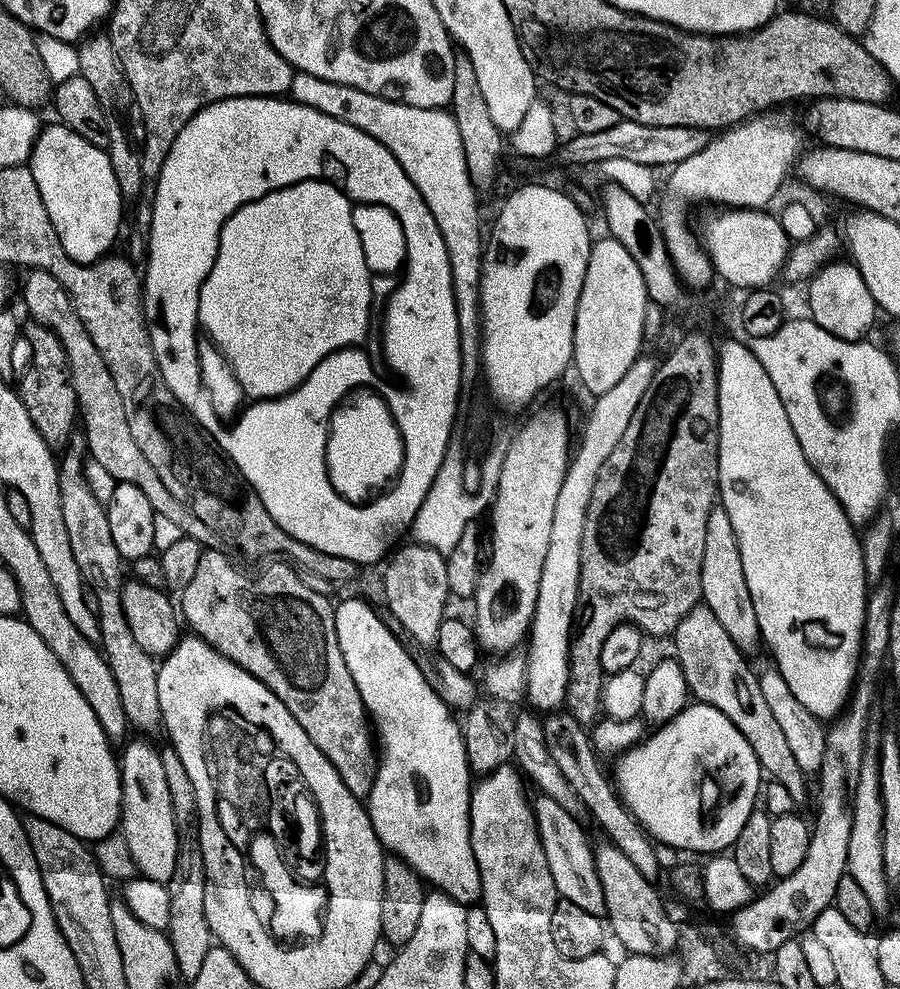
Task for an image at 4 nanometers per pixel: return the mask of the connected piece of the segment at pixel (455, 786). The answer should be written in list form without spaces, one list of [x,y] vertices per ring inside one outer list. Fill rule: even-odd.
[[[344,600],[337,603],[334,608],[336,614],[336,633],[338,634],[338,646],[342,650],[342,658],[346,658],[346,670],[350,670],[350,678],[354,678],[354,686],[358,686],[358,694],[362,694],[362,702],[370,717],[371,727],[378,737],[378,763],[376,765],[376,781],[370,790],[366,801],[368,817],[372,828],[380,839],[380,843],[389,853],[403,858],[403,860],[417,872],[421,880],[427,882],[433,889],[442,891],[450,898],[454,898],[460,904],[472,906],[481,899],[480,871],[478,862],[474,858],[474,850],[470,842],[470,822],[468,821],[468,801],[470,789],[474,784],[474,773],[468,767],[468,755],[464,745],[464,734],[458,720],[455,720],[453,709],[449,708],[441,698],[439,691],[434,687],[433,681],[424,677],[424,672],[412,661],[412,656],[400,645],[400,640],[380,621],[380,616],[364,600]]]

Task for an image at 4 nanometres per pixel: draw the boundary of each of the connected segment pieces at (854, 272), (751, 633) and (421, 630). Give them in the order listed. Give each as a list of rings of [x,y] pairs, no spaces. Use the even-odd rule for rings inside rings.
[[[840,261],[829,262],[807,283],[810,310],[808,314],[816,325],[822,327],[827,333],[834,334],[839,340],[864,340],[874,326],[878,309],[861,272],[849,261]]]
[[[722,506],[710,510],[710,518],[706,522],[706,543],[702,549],[702,590],[700,591],[702,603],[726,626],[726,634],[741,648],[749,650],[755,644],[761,643],[758,614],[754,614],[754,598],[750,598],[750,590],[746,587],[746,574],[742,571],[742,554],[738,550],[738,538],[734,534],[734,525],[730,523],[730,514]]]
[[[417,542],[399,548],[389,557],[384,572],[384,596],[397,622],[420,644],[435,645],[438,626],[450,598],[446,558],[430,546]],[[444,612],[444,613],[443,613]]]

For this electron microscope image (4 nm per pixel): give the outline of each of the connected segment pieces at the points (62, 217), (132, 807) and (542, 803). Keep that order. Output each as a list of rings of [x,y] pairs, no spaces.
[[[59,122],[45,125],[36,139],[29,156],[28,167],[34,174],[34,180],[42,194],[43,205],[50,215],[51,225],[58,234],[63,250],[78,261],[79,264],[92,264],[102,256],[107,255],[117,243],[122,228],[122,206],[124,199],[118,190],[118,180],[114,175],[114,168],[110,164],[108,153],[105,149],[94,146],[80,135]]]
[[[136,738],[120,754],[120,803],[119,831],[126,838],[128,848],[137,871],[152,881],[167,884],[172,880],[177,865],[177,828],[174,826],[170,790],[167,789],[166,774],[160,751],[146,738]]]
[[[540,794],[537,797],[532,802],[533,816],[557,895],[576,904],[590,915],[603,917],[606,914],[605,898],[598,879],[593,845],[591,842],[589,844],[583,828],[576,820],[578,818],[573,813],[566,811],[549,796]]]

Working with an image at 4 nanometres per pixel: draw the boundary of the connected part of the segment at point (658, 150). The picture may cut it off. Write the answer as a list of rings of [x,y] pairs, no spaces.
[[[621,119],[618,123],[601,133],[575,133],[573,137],[557,145],[554,160],[562,166],[578,166],[580,164],[599,164],[602,161],[629,159],[630,162],[641,163],[651,168],[658,166],[673,167],[685,161],[691,155],[705,149],[712,139],[709,129],[684,127],[652,127],[645,123]]]

